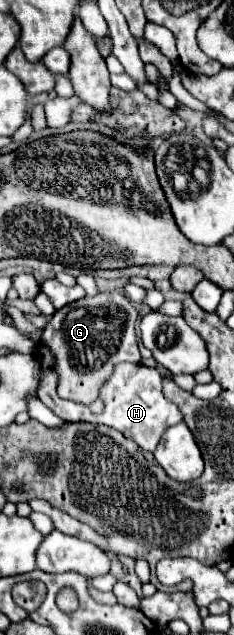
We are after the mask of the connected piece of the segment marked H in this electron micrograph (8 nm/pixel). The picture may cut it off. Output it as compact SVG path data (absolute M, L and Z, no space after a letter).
M38 344L36 348L36 358L42 362L42 386L38 388L38 398L56 414L60 416L64 422L92 422L92 424L106 424L112 426L116 430L120 430L122 434L126 434L126 438L132 438L142 450L154 452L162 434L178 424L182 420L182 414L178 410L178 406L174 406L172 402L168 402L162 394L162 376L156 368L148 368L144 364L118 364L112 378L106 382L106 386L102 386L100 396L96 402L102 404L102 408L98 412L92 410L92 404L80 404L80 402L72 402L72 400L62 400L56 394L56 374L54 374L54 366L52 366L52 358L50 352L46 352L44 346Z

